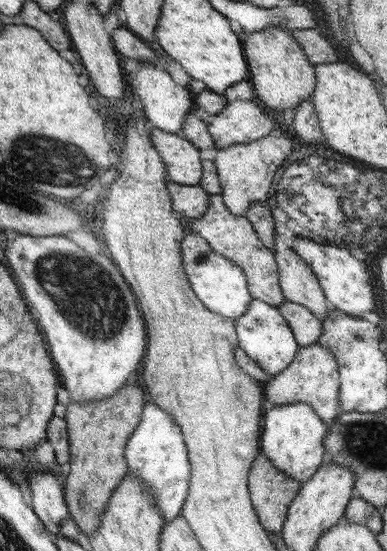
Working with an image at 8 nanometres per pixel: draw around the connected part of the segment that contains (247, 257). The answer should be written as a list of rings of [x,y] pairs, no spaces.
[[[221,195],[209,196],[208,210],[200,218],[195,218],[190,224],[192,234],[199,234],[220,256],[227,258],[239,266],[245,274],[248,291],[253,299],[267,302],[270,306],[278,306],[285,301],[279,287],[279,270],[275,254],[268,250],[250,221],[245,216],[234,216],[224,206]]]

